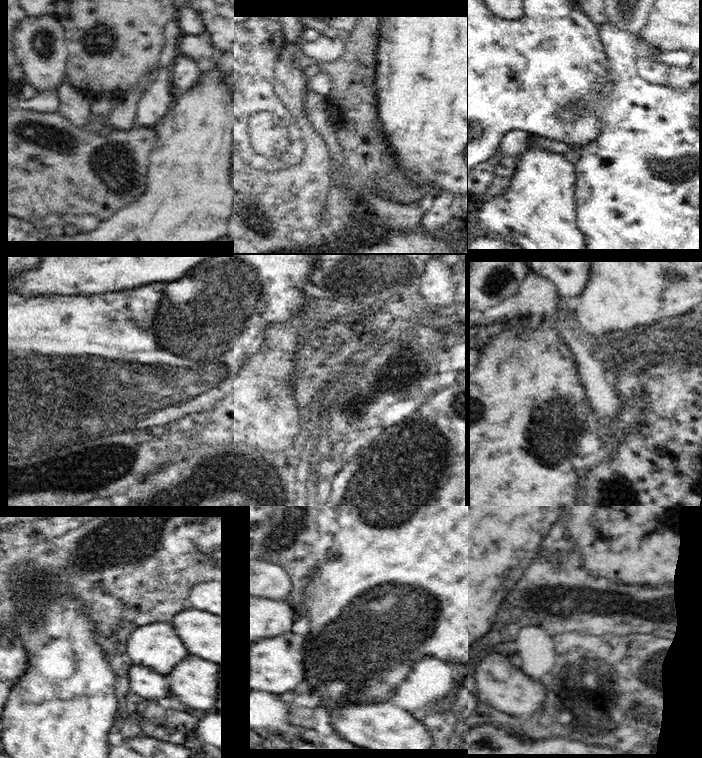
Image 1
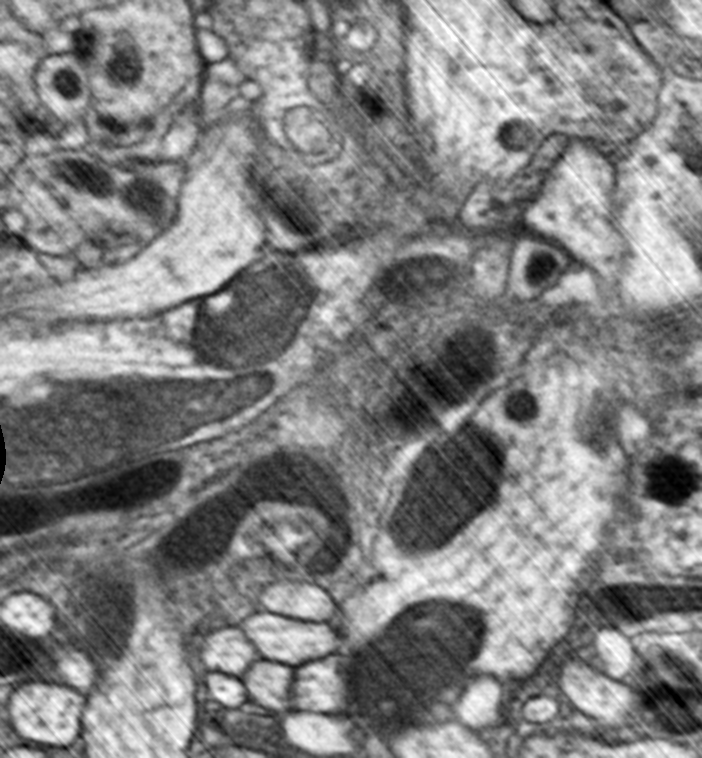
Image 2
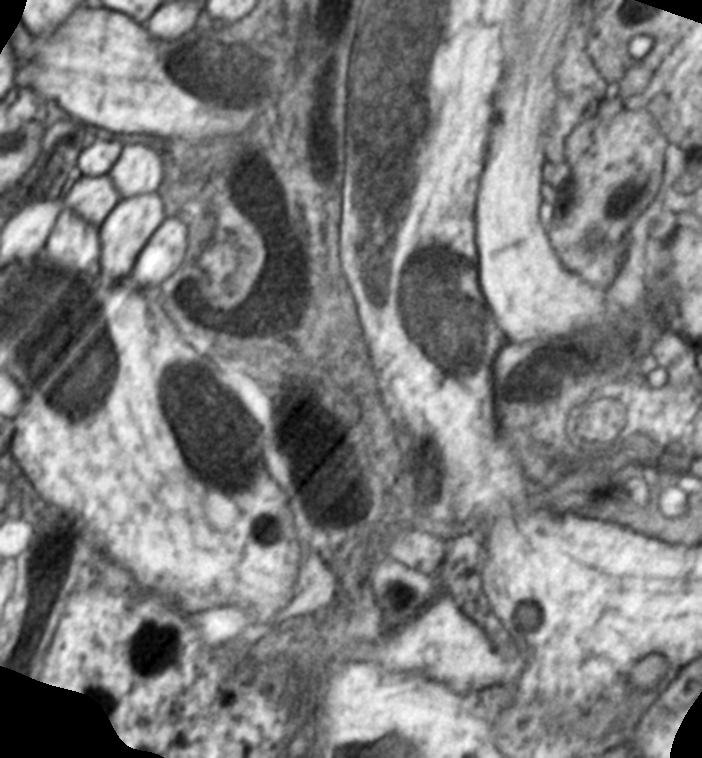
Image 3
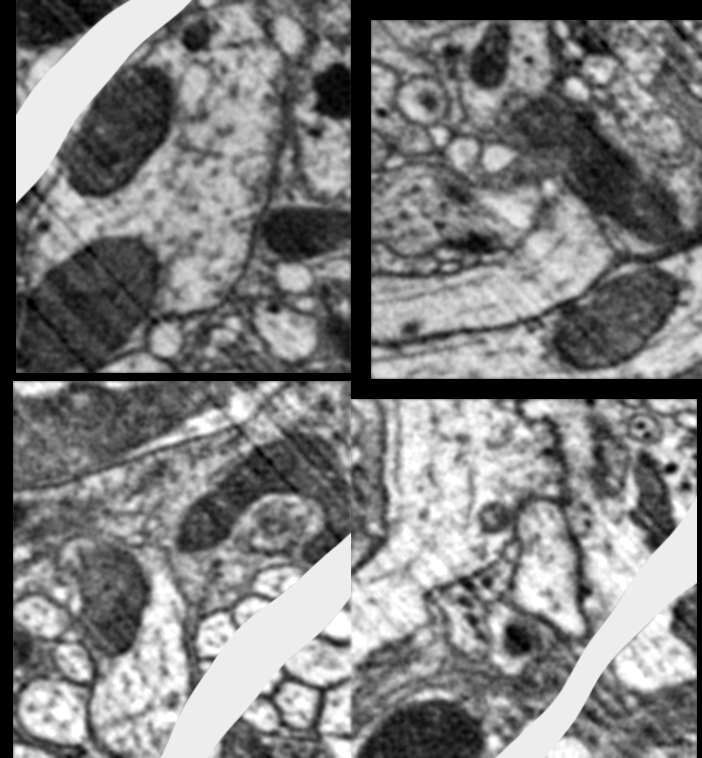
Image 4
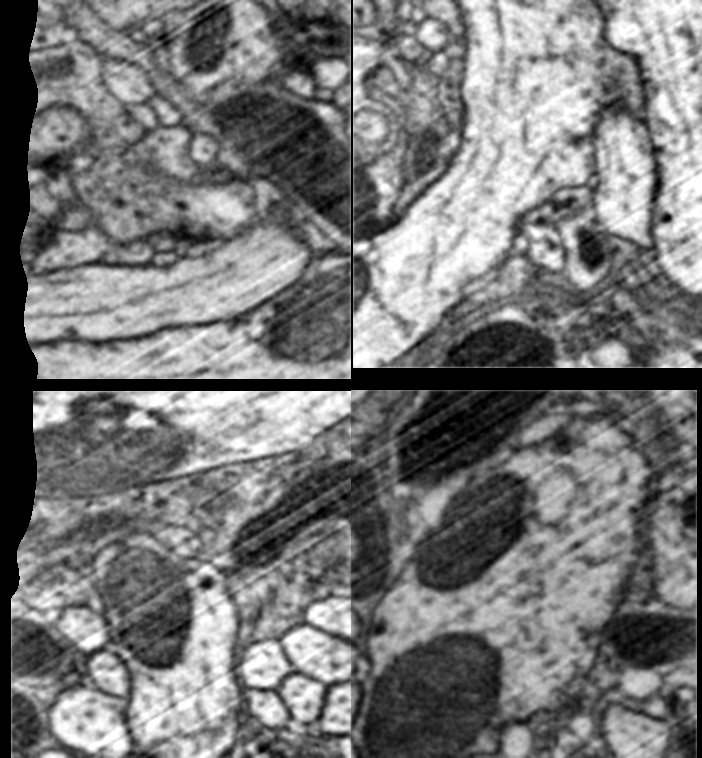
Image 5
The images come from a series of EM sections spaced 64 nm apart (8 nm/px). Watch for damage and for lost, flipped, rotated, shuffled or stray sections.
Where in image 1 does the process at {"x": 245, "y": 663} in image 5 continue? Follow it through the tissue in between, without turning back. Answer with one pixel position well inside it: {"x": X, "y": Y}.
{"x": 157, "y": 646}

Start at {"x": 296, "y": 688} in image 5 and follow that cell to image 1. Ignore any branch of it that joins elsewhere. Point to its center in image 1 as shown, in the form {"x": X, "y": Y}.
{"x": 194, "y": 680}

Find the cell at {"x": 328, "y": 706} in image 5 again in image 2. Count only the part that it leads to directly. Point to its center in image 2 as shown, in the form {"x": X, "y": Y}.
{"x": 320, "y": 686}

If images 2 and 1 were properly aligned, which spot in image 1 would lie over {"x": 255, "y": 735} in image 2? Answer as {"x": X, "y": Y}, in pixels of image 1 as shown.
{"x": 174, "y": 730}

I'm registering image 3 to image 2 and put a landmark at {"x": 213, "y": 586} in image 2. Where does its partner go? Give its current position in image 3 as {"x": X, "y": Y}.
{"x": 201, "y": 181}

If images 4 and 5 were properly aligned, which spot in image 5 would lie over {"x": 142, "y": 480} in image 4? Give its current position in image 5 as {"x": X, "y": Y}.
{"x": 191, "y": 497}

